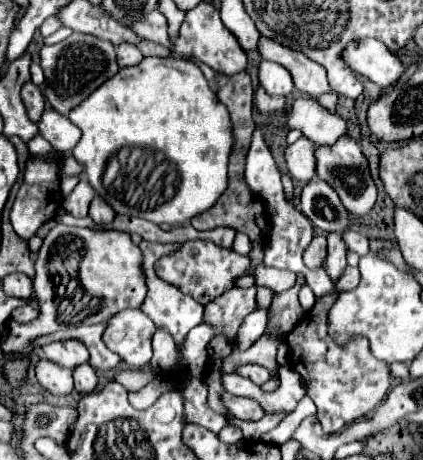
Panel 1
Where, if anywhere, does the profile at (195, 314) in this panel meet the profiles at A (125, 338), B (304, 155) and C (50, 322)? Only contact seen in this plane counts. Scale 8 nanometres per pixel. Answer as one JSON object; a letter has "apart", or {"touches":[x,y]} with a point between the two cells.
{"A":{"touches":[149,317]},"B":"apart","C":{"touches":[145,276]}}

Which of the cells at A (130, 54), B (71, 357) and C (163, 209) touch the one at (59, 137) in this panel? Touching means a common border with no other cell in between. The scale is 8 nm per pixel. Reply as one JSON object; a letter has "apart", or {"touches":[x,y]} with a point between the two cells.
{"A":"apart","B":"apart","C":{"touches":[78,128]}}

